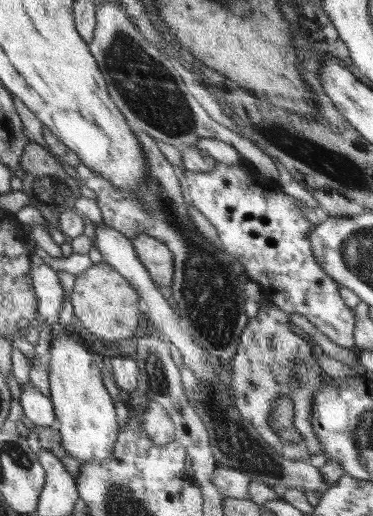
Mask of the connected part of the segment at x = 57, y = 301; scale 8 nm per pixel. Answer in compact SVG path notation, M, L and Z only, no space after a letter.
M33 255L32 272L33 286L36 287L37 301L39 302L39 311L37 312L37 324L57 323L59 309L63 305L65 293L59 283L59 277L51 267L47 267L37 255Z

